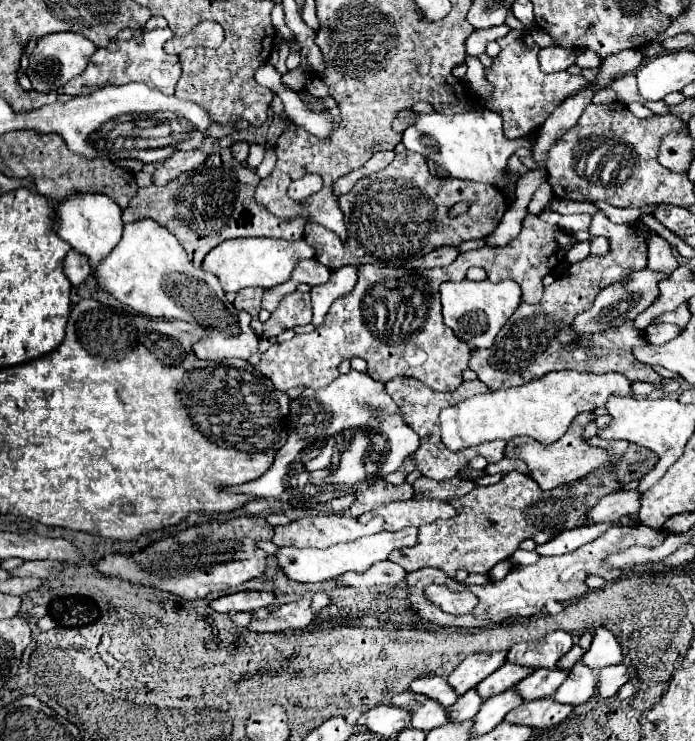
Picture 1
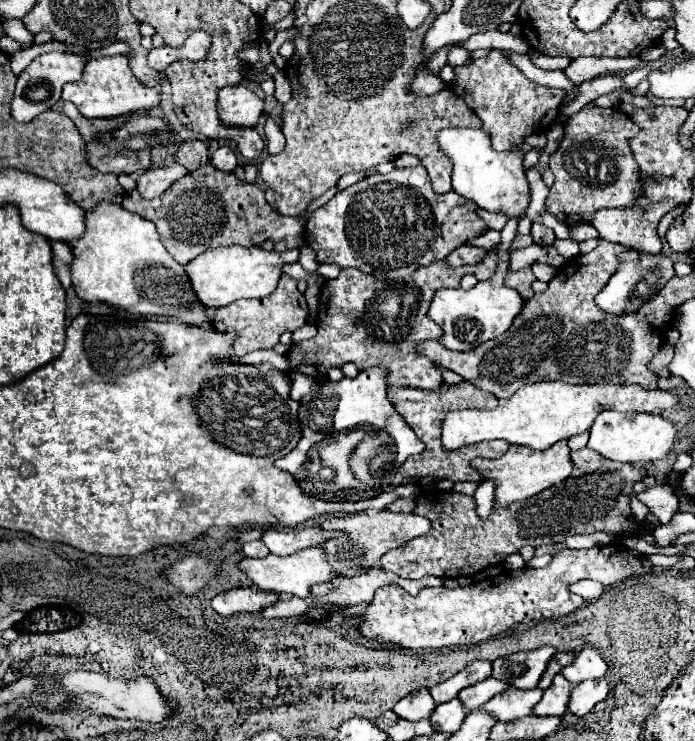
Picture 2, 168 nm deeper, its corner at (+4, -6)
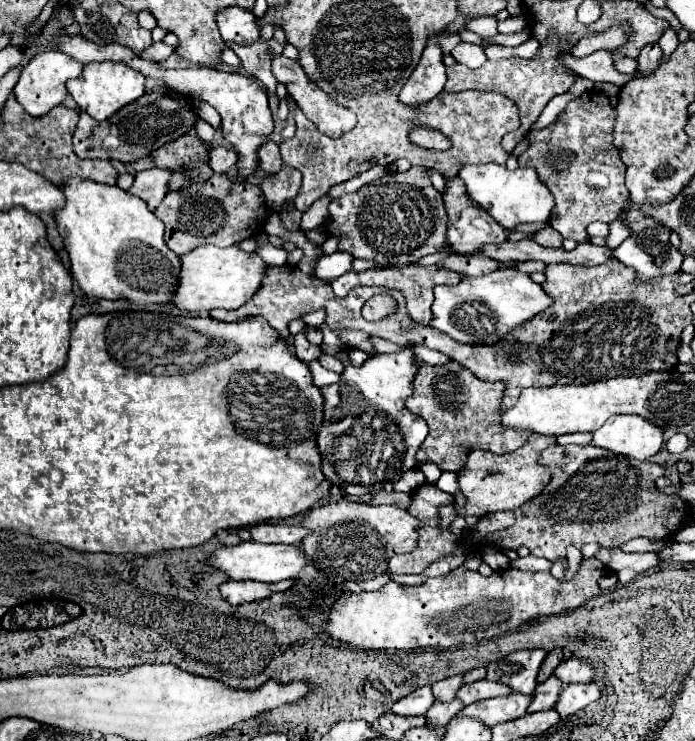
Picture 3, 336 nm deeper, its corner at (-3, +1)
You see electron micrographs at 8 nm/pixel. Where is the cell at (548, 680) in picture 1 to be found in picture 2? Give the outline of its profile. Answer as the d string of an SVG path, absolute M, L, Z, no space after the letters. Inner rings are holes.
M508 688L506 692L494 696L488 700L480 710L492 714L498 722L512 722L532 712L532 708L540 702L544 690L532 688L532 690L518 690Z

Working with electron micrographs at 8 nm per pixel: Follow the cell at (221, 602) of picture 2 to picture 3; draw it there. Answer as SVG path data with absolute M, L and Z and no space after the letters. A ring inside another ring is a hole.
M227 581L219 587L221 597L231 605L241 605L247 601L261 601L267 599L275 591L287 591L293 581L279 581L273 585L261 585L255 581Z

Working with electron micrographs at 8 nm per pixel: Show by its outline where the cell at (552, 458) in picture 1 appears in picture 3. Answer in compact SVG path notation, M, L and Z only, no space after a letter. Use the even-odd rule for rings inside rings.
M531 433L529 441L513 453L495 455L495 453L489 453L489 451L483 451L483 449L471 451L469 457L467 457L465 469L457 475L459 477L459 489L467 497L467 505L461 511L455 511L455 505L441 507L441 527L447 527L453 521L455 513L459 513L463 517L467 517L467 515L483 517L483 515L495 513L495 511L515 511L515 509L519 509L531 497L541 493L541 489L549 483L549 479L551 479L549 467L541 465L539 457L547 447L555 447L555 445L557 445L555 437L545 437L545 435L539 435L539 433Z

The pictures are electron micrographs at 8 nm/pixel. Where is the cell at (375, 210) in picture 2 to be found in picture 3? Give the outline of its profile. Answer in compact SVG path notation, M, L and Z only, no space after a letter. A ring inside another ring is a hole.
M411 167L405 173L387 173L381 181L367 183L357 193L333 199L323 229L327 235L339 237L337 251L375 261L381 267L405 267L425 255L449 249L447 223L443 195L431 185L429 169Z

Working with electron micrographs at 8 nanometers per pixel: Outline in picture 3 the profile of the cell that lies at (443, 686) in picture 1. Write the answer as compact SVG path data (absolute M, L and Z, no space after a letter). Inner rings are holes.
M429 685L409 693L407 697L399 699L395 705L393 705L393 713L395 715L425 715L429 711L429 707L435 703L435 697L433 697L433 691Z

